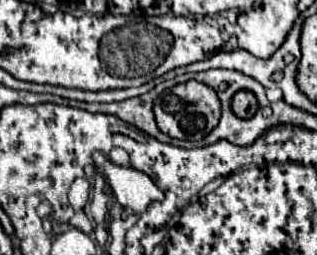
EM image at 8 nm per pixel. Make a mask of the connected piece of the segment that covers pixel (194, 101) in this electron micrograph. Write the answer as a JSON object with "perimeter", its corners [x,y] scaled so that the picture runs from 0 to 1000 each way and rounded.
{"perimeter":[[[596,314],[584,329],[558,329],[552,345],[508,361],[489,392],[483,439],[489,439],[495,494],[508,518],[533,525],[539,541],[621,557],[621,549],[640,549],[685,494],[691,455],[697,455],[697,408],[672,345],[621,314]]]}

